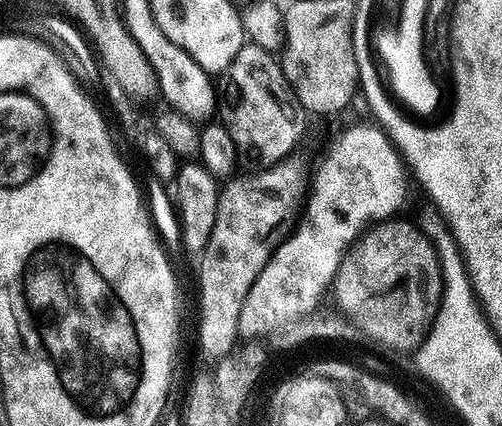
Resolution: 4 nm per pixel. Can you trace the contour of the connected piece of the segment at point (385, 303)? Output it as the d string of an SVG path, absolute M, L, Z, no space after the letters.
M388 219L371 225L343 254L333 282L333 297L335 293L340 311L352 321L355 329L372 334L387 345L410 346L419 341L429 324L434 323L439 300L443 298L443 268L439 266L435 242L421 232L414 220L399 220Z

